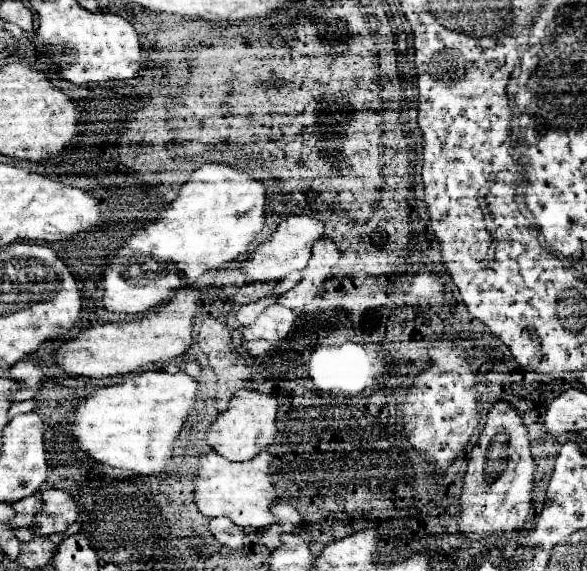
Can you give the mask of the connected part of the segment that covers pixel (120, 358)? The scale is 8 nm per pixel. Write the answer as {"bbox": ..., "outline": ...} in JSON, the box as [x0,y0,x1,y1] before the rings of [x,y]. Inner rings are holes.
{"bbox":[57,289,203,377],"outline":[[[181,289],[175,293],[173,301],[163,305],[157,313],[147,313],[133,321],[105,323],[81,331],[77,337],[69,339],[57,351],[57,363],[67,375],[87,375],[87,377],[109,377],[125,375],[139,367],[171,361],[183,355],[193,343],[193,319],[197,307],[203,305],[199,289]]]}

